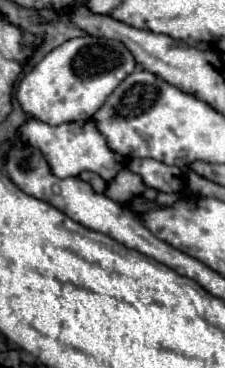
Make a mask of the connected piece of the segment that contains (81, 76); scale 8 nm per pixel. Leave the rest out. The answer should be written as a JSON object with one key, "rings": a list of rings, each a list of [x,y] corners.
{"rings":[[[98,36],[72,38],[48,52],[42,62],[22,78],[16,98],[26,114],[52,126],[88,120],[106,102],[106,96],[110,96],[110,92],[114,92],[114,88],[134,70],[136,60],[122,42]]]}

